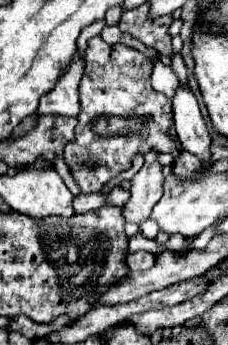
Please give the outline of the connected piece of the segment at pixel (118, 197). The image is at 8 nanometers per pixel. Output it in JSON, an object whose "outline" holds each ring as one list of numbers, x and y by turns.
{"outline":[[120,186,113,188,107,198,107,206,123,207,130,198,130,191]]}

